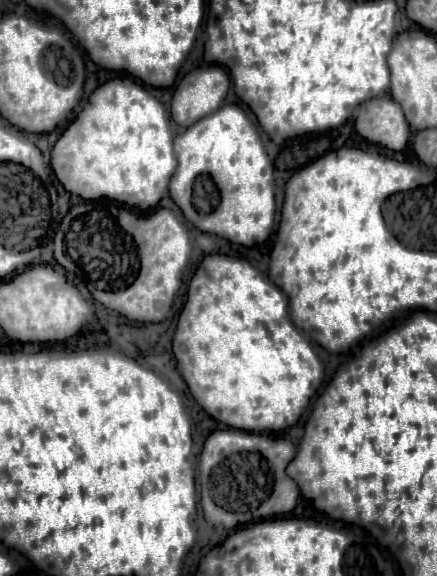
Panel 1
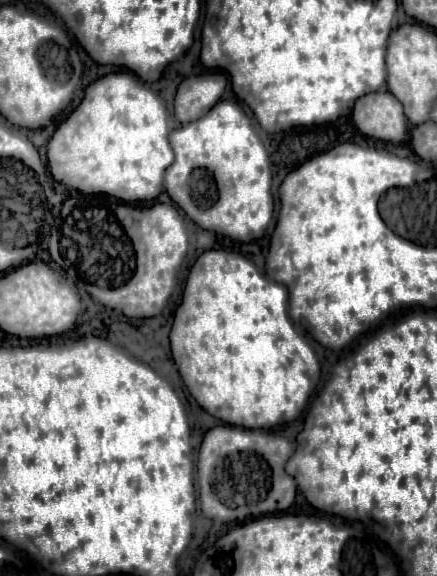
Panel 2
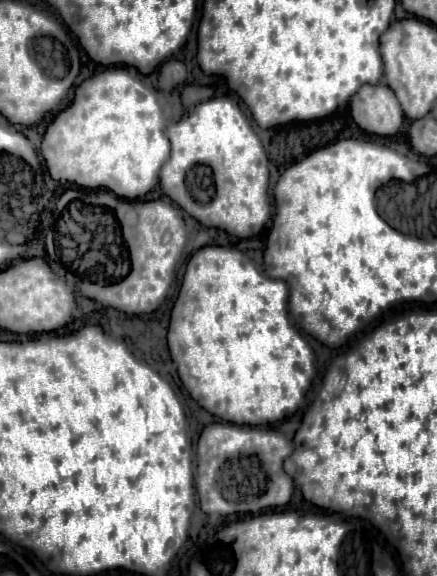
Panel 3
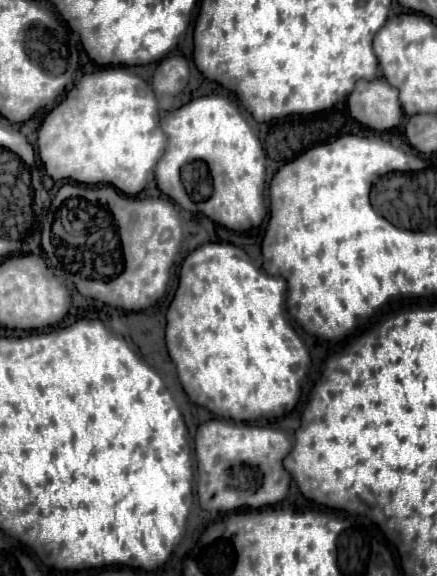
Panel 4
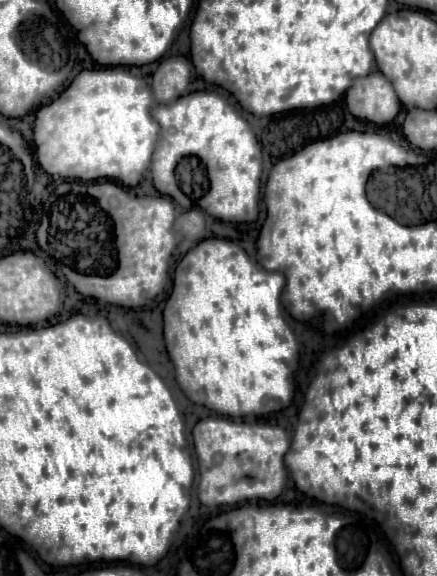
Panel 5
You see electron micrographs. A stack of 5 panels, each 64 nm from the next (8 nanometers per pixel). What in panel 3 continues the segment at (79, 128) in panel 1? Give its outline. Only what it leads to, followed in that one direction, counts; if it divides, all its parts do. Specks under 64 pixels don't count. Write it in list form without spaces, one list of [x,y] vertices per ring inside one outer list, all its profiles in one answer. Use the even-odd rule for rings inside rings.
[[[110,68],[86,78],[76,88],[72,104],[54,116],[42,138],[42,156],[50,176],[58,182],[72,182],[82,188],[108,188],[120,198],[134,200],[158,184],[160,168],[170,152],[164,128],[166,120],[156,92],[126,68]]]

